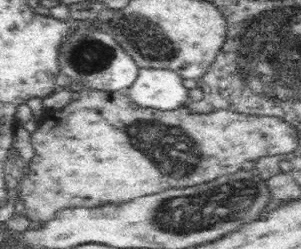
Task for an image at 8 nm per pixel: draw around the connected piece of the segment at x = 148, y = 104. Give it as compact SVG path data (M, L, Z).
M139 67L136 80L124 92L138 107L167 111L190 101L182 81L170 70Z

